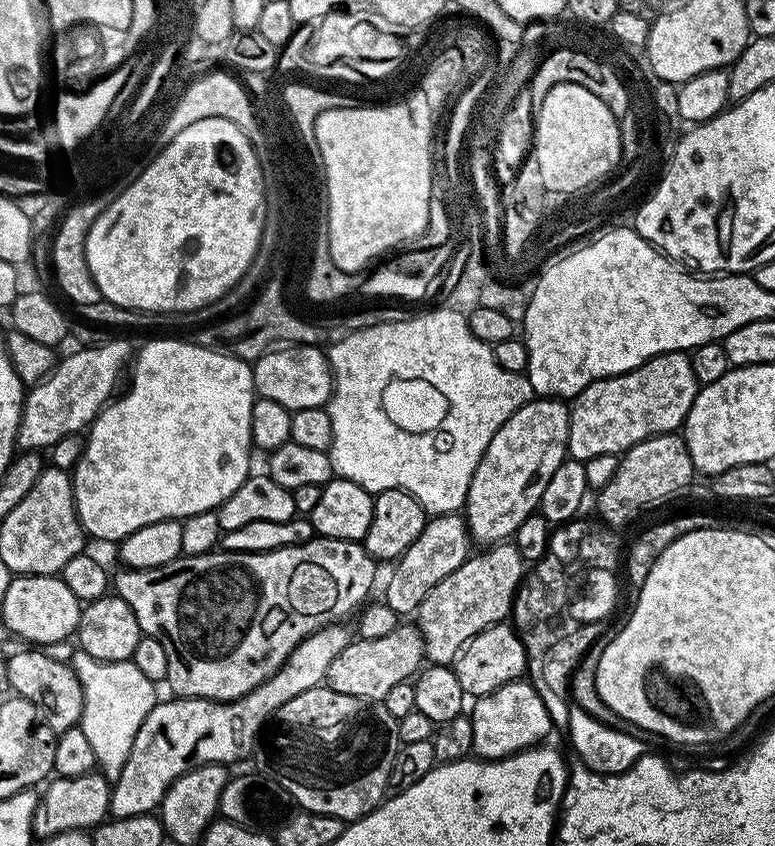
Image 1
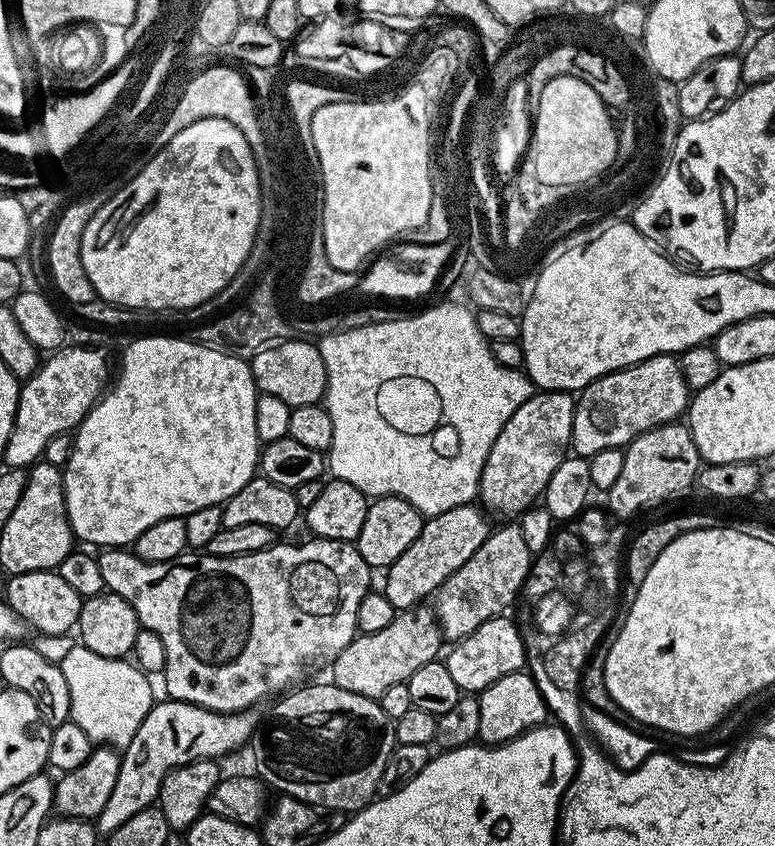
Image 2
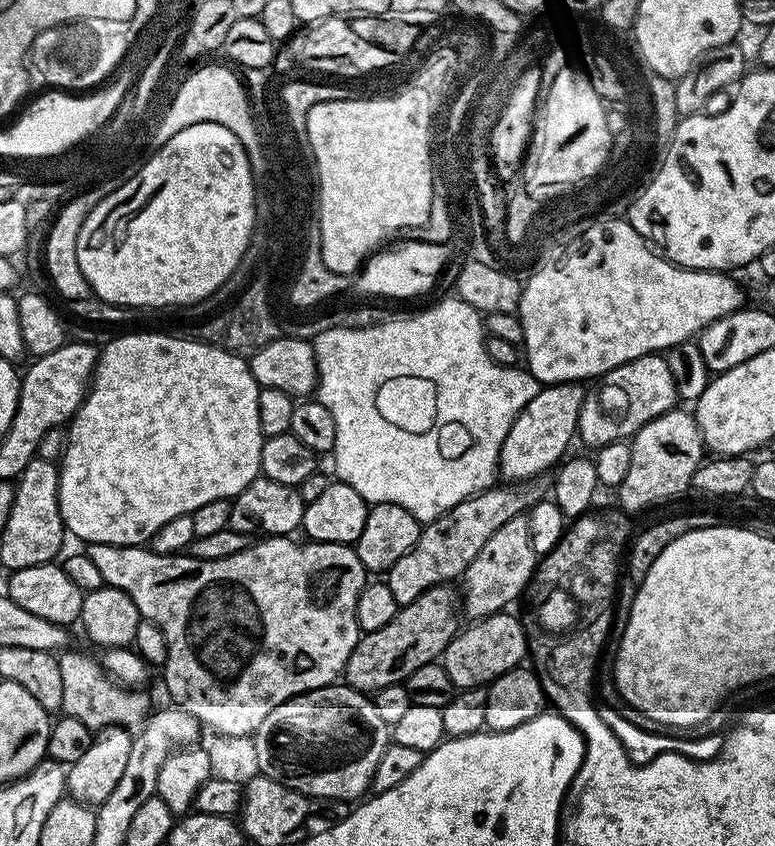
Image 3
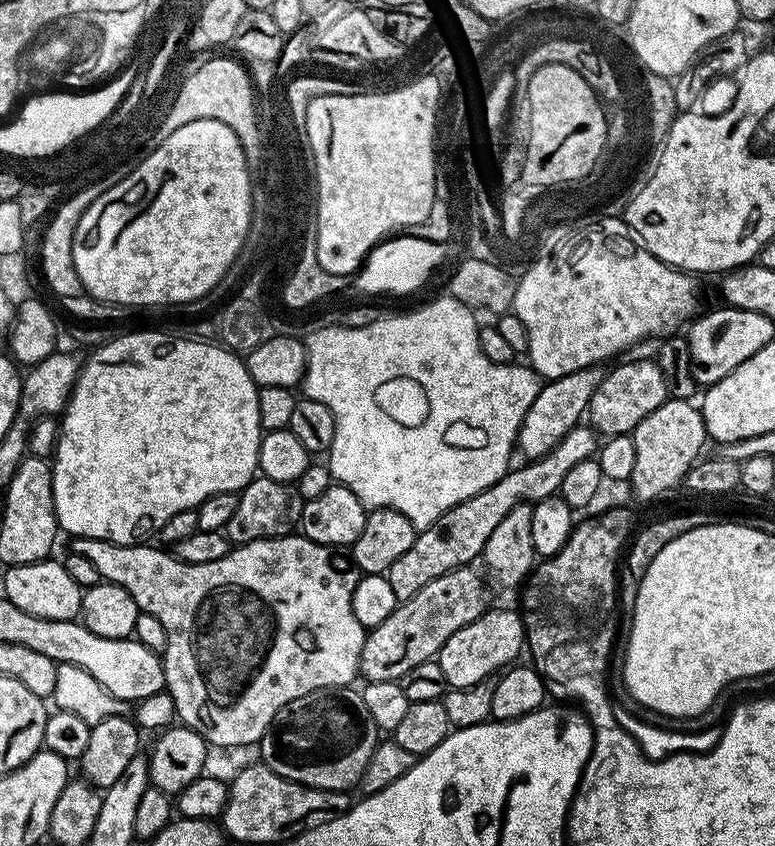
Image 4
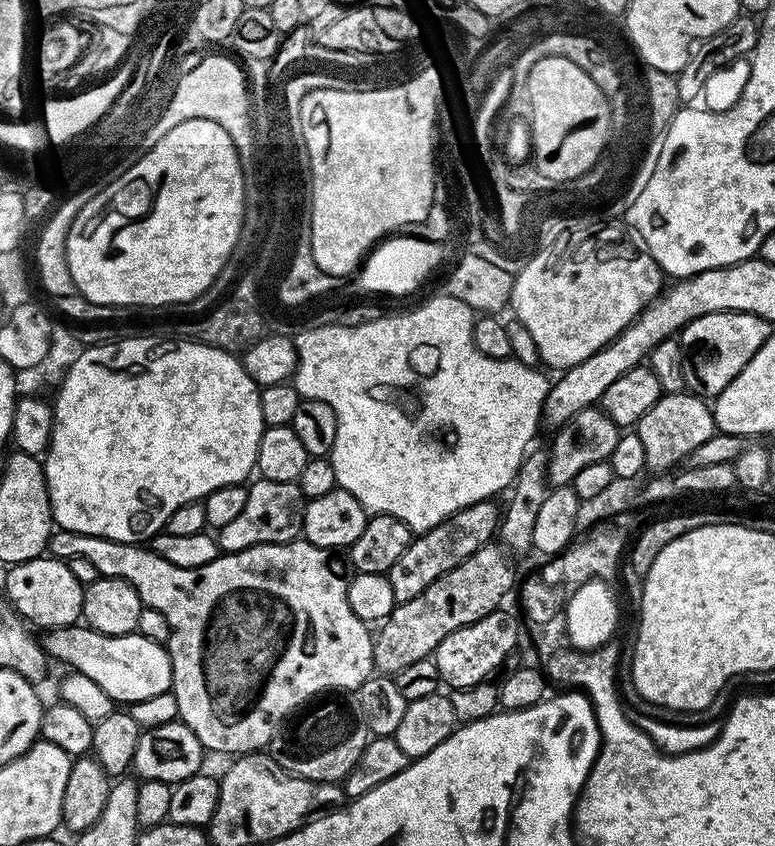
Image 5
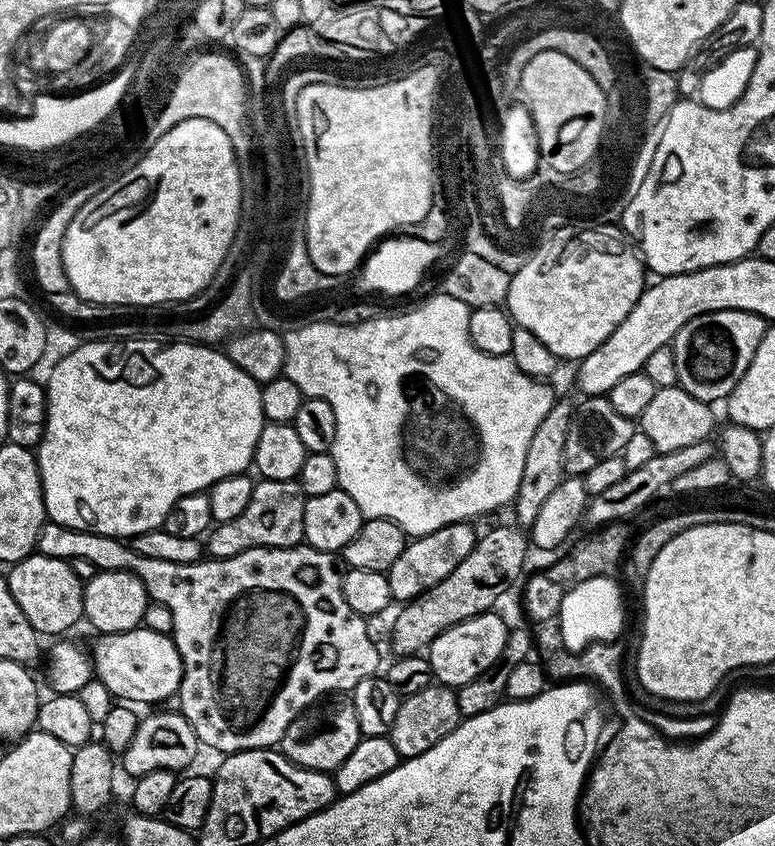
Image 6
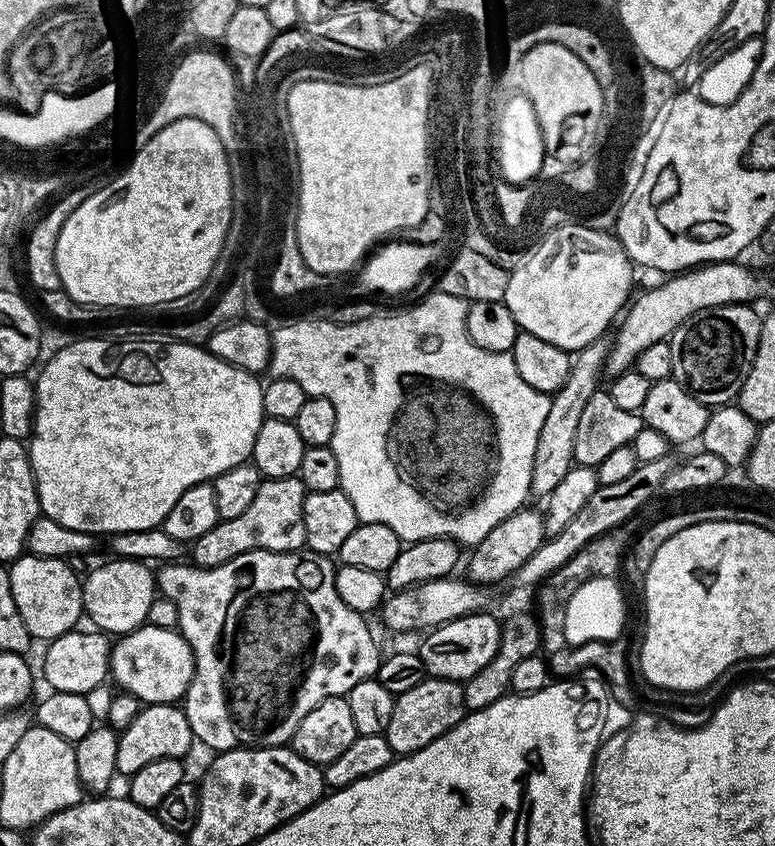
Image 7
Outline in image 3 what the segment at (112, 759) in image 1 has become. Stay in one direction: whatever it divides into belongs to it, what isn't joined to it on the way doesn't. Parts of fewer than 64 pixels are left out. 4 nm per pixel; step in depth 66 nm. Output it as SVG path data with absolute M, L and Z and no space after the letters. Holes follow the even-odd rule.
M65 651L59 655L59 670L62 672L63 706L65 715L83 722L93 732L118 725L129 730L139 729L148 718L152 706L142 690L127 689L112 681L96 661L80 652Z

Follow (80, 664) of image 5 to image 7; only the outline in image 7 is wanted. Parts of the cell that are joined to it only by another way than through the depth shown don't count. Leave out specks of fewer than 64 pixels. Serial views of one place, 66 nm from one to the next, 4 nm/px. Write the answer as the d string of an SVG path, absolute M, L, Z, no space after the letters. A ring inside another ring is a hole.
M146 622L132 632L123 633L117 640L111 645L110 663L110 676L116 679L117 689L144 706L183 701L196 667L186 638L176 628L159 628Z

